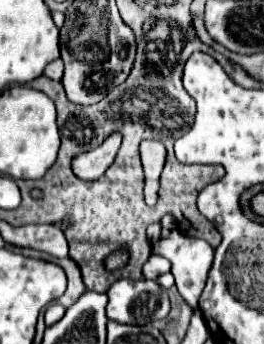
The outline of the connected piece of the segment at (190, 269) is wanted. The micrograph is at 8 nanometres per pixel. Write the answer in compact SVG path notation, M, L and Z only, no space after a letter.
M176 229L171 230L168 239L152 243L152 249L172 263L172 275L180 295L192 309L198 309L198 297L204 289L214 249L206 241L188 237Z

